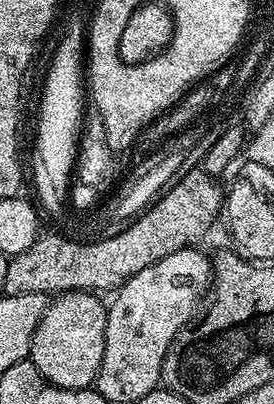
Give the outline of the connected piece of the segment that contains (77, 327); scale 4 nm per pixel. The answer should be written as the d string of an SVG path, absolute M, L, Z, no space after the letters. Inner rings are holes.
M82 291L67 292L56 300L54 297L33 334L29 359L50 384L59 388L92 387L105 354L108 305L102 304L94 291Z

